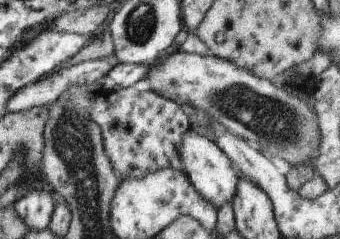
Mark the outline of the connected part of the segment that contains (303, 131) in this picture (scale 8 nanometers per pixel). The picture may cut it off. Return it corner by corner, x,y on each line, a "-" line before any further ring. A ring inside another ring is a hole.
180,49
152,60
146,74
144,75
149,83
149,91
155,92
177,101
181,106
188,104
205,112
217,124
220,124
230,134
237,136
255,148
265,157
280,157
291,166
307,163
307,153
311,151
311,142
315,138
320,139
318,132
316,113
313,107
309,108
307,101
300,100
284,89
278,88
270,80
257,78
248,69
238,68
235,64
209,54
187,53

